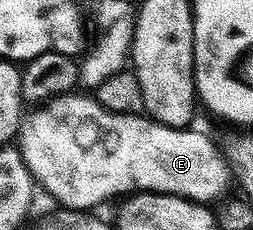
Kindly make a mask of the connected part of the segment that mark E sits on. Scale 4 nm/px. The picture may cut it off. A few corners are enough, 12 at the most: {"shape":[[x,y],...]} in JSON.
{"shape":[[72,91],[17,148],[62,208],[168,193],[218,202],[226,156],[196,127]]}

